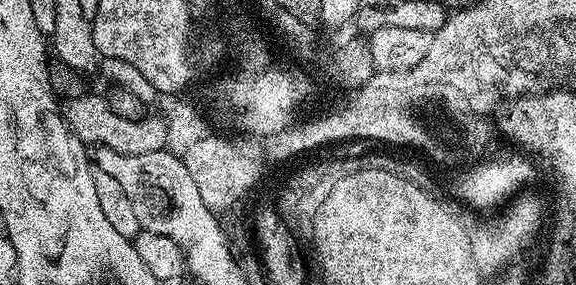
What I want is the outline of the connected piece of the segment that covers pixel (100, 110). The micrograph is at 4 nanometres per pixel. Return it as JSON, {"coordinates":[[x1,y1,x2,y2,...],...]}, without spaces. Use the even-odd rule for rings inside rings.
{"coordinates":[[86,93,68,100,64,104,63,114,67,125,81,138,82,143,113,149,115,153,155,153,164,148,167,139,167,125,160,114,146,113,140,119,119,117,119,113,111,110,111,105,107,105,105,96,101,93]]}

